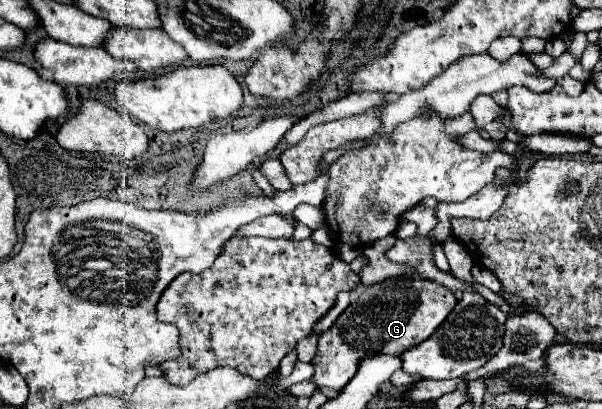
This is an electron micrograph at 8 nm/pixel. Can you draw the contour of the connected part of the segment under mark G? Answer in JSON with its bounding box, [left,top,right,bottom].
[312,277,454,391]

